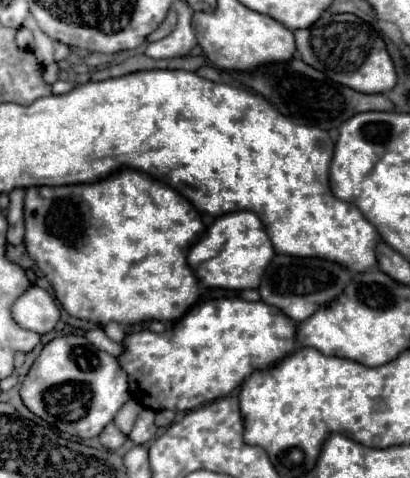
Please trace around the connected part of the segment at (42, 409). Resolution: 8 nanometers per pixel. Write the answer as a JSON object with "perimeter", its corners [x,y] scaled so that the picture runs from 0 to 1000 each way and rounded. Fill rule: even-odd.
{"perimeter":[[[149,701],[105,722],[51,801],[46,826],[76,864],[144,902],[222,918],[276,881],[295,847],[315,835],[315,797],[276,743],[227,726],[198,701]]]}

